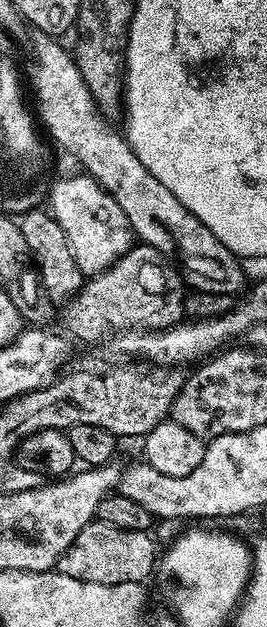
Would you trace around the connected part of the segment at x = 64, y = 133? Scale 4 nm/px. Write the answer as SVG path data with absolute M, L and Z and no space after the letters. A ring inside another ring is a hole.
M46 33L32 36L31 87L39 106L38 122L44 132L47 130L51 134L50 142L60 143L83 166L80 168L96 179L117 205L121 205L121 213L125 213L129 221L132 236L140 244L162 248L163 231L171 238L188 288L209 295L238 296L238 291L242 292L248 286L239 256L225 249L225 245L221 245L221 241L217 241L217 237L213 237L213 233L209 233L209 229L205 229L205 225L201 225L201 221L197 221L197 217L193 217L193 213L189 213L189 209L185 209L185 205L181 205L181 201L177 201L177 197L173 197L145 165L141 165L137 153L133 153L127 143L126 134L120 128L118 131L111 124L114 122L95 104L89 85L85 85L81 69L75 64L74 54L68 48L66 51L58 38Z

